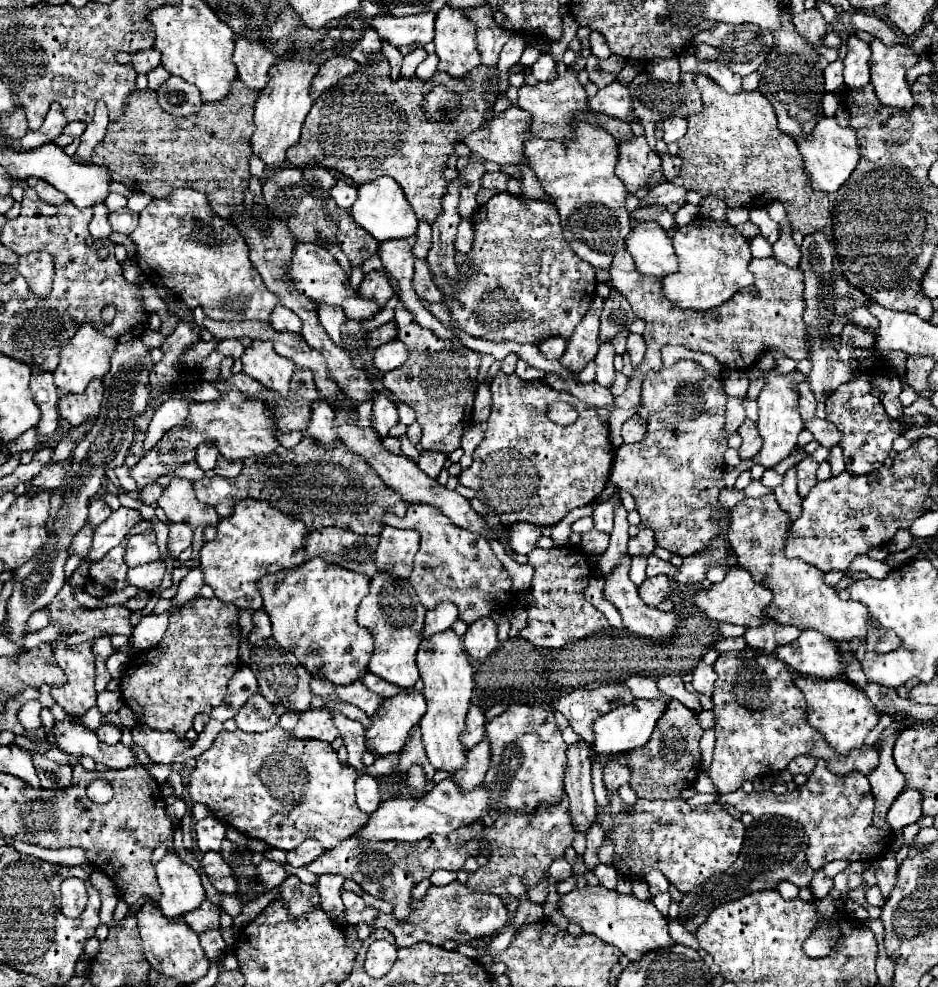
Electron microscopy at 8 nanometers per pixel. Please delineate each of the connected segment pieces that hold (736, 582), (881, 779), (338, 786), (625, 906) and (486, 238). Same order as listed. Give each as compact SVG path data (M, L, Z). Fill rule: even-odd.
M733 567L733 571L729 571L729 575L725 575L721 583L711 585L707 591L699 591L695 605L703 613L707 613L709 619L743 625L743 627L759 627L767 619L765 609L771 605L771 601L773 601L773 595L769 589L755 583L745 569Z
M891 735L891 739L885 739L885 743L875 745L875 749L879 751L879 765L875 771L869 773L869 783L871 783L871 791L875 795L875 813L873 813L873 825L881 825L887 831L891 829L887 825L887 811L893 805L893 801L899 797L899 793L903 793L903 779L901 779L901 771L897 771L895 763L893 763L893 743L895 743L897 735Z
M271 727L263 733L245 733L235 729L233 733L221 731L211 749L199 755L197 765L189 777L189 797L195 803L203 803L225 825L241 831L251 839L261 839L267 845L291 851L305 839L317 839L323 849L333 849L341 841L349 839L353 831L367 823L367 813L357 809L355 781L359 771L349 765L341 765L337 753L329 743L315 739L293 739L281 727Z
M587 885L583 889L575 889L573 893L561 895L561 911L569 921L581 925L585 933L599 937L603 943L619 947L621 953L627 955L631 961L639 961L641 955L647 955L649 951L675 945L667 931L667 919L657 911L653 901L649 899L639 901L633 895L607 891L600 885Z
M497 193L473 213L471 223L475 229L473 249L465 255L457 253L455 257L459 267L471 261L475 273L467 279L465 285L461 285L459 279L455 279L453 283L445 279L435 279L435 285L447 297L445 303L453 311L453 325L461 327L473 337L495 343L515 341L515 343L539 345L541 341L551 337L551 331L567 339L577 327L577 323L585 317L585 311L589 309L589 303L595 297L597 281L595 281L595 269L583 259L579 259L579 255L563 239L557 207L545 201L533 201L533 199L521 201L509 193Z

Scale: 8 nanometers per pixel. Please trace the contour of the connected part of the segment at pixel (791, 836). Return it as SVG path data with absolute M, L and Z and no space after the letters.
M763 815L763 817L755 819L745 831L745 843L743 843L743 849L741 849L741 855L737 857L737 861L727 871L715 873L705 883L701 883L689 891L679 903L677 921L689 933L695 935L697 929L709 917L709 913L725 901L741 899L749 891L775 889L777 883L781 883L781 881L789 881L797 887L809 885L811 877L813 877L813 869L805 859L807 843L809 843L809 839L807 839L807 833L803 831L801 823L797 823L789 817Z

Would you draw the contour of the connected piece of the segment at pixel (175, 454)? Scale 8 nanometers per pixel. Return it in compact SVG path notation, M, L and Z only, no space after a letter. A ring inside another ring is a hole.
M231 389L223 393L219 399L209 403L191 403L187 423L169 429L161 437L161 441L153 447L157 455L151 455L151 451L145 453L141 461L131 469L131 477L137 481L137 487L143 489L147 483L153 483L157 477L173 473L183 463L195 459L195 449L203 441L215 441L221 455L227 459L247 459L251 455L261 455L269 457L271 463L277 463L277 459L273 459L273 451L279 445L277 439L273 437L273 431L277 427L269 417L269 413L271 411L265 407L265 403L247 397L237 389Z

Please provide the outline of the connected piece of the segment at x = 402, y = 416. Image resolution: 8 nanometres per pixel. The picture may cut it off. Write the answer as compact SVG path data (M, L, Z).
M395 403L395 405L397 405L397 411L399 411L399 421L403 425L411 425L415 421L415 411L405 403Z

